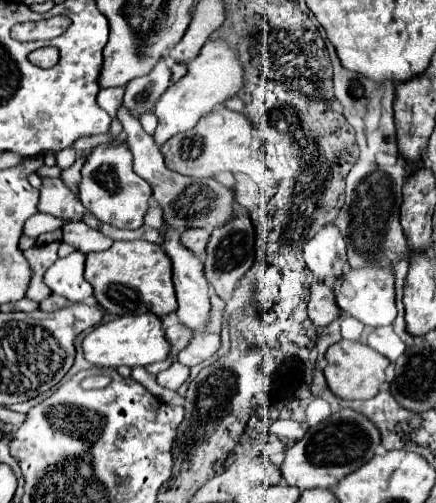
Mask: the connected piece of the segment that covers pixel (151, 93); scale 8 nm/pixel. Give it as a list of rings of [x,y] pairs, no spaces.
[[[163,56],[149,74],[127,82],[123,94],[123,106],[131,114],[135,114],[135,118],[141,118],[143,114],[153,110],[155,102],[165,92],[169,82],[171,82],[171,70],[167,66],[167,56]]]

